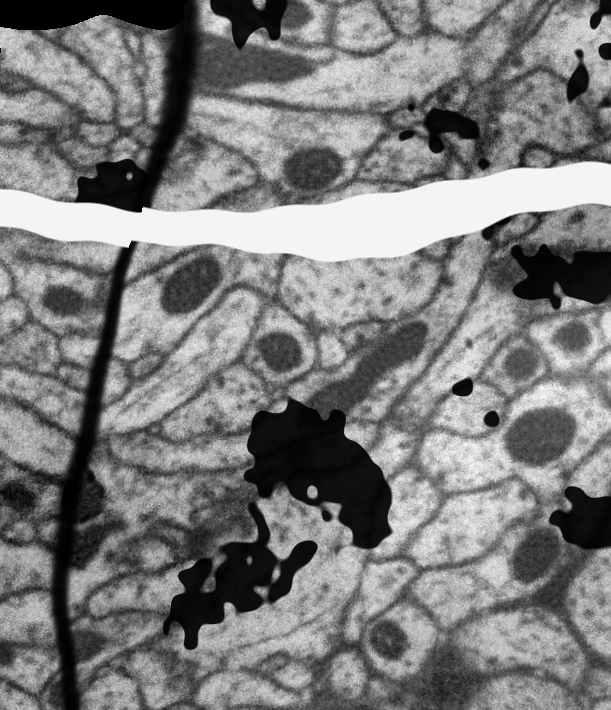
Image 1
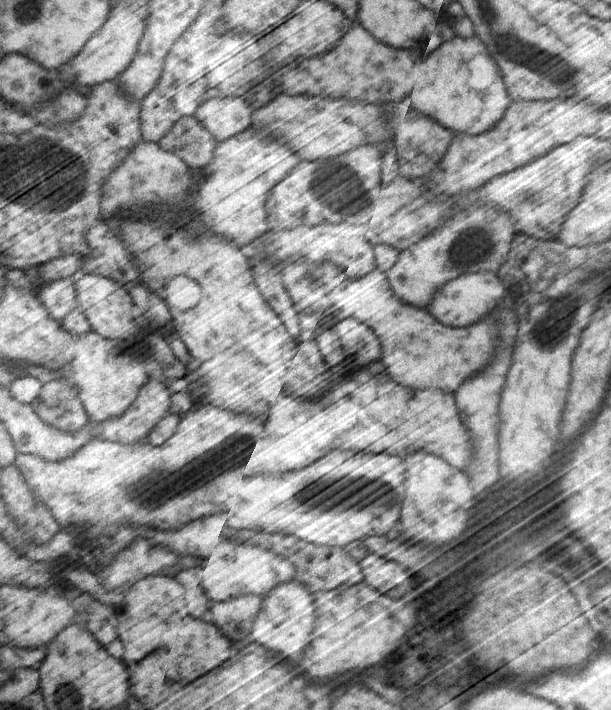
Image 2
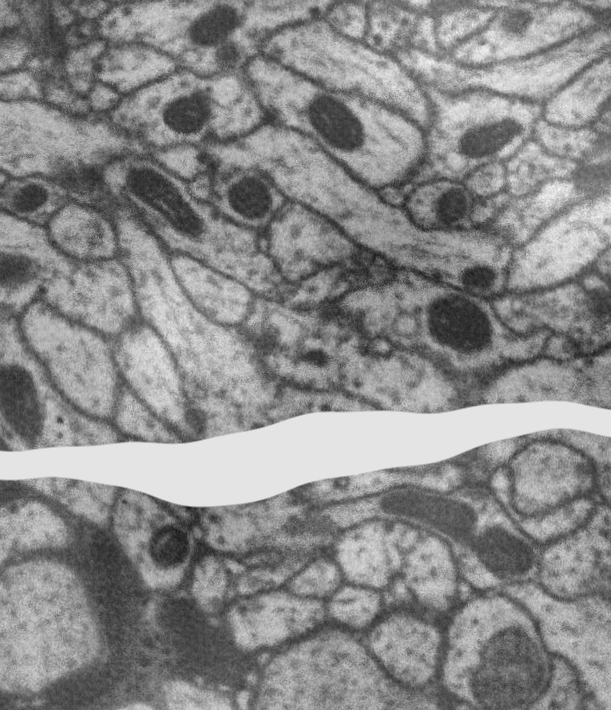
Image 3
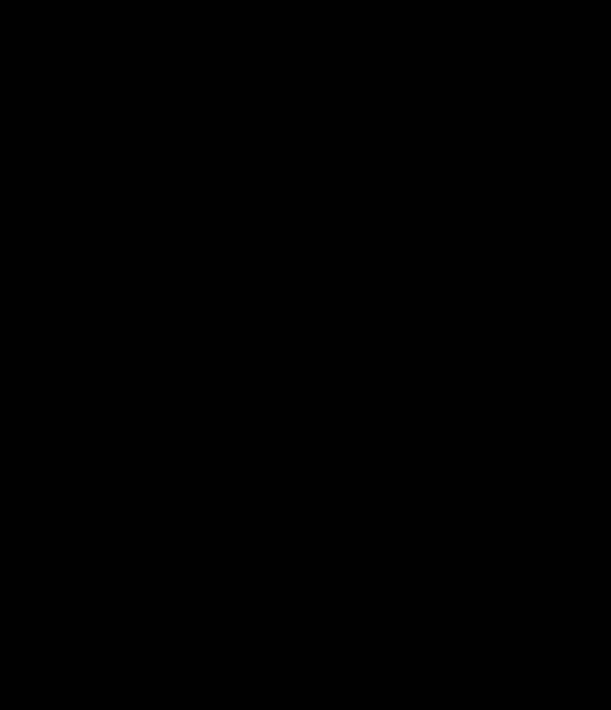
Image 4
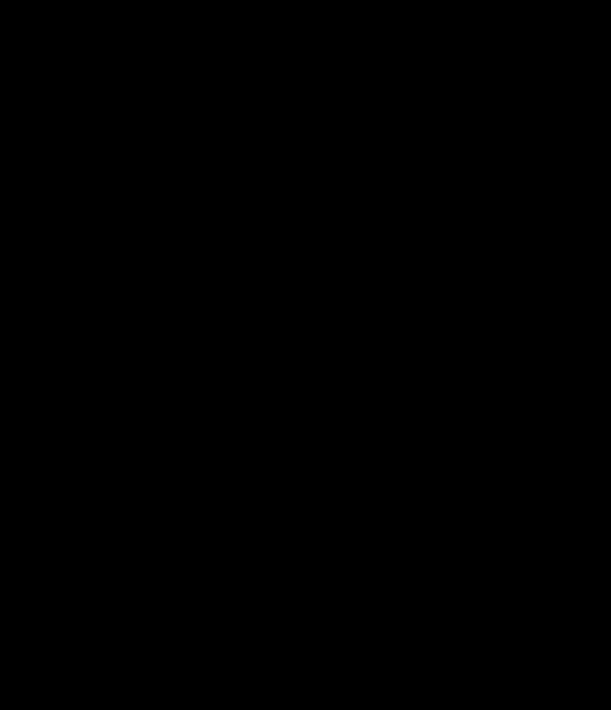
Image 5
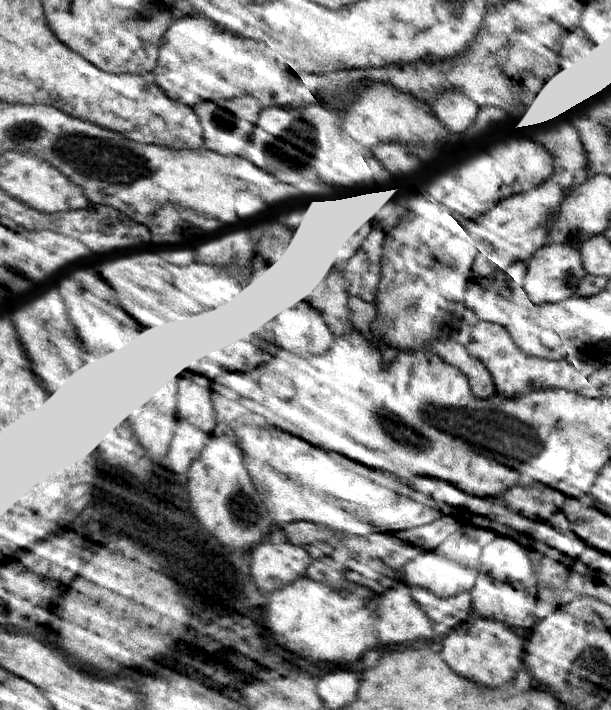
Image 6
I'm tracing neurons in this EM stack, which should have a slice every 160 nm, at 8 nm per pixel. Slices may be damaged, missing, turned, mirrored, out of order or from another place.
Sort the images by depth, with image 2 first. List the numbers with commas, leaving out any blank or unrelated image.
2, 6, 3, 1

